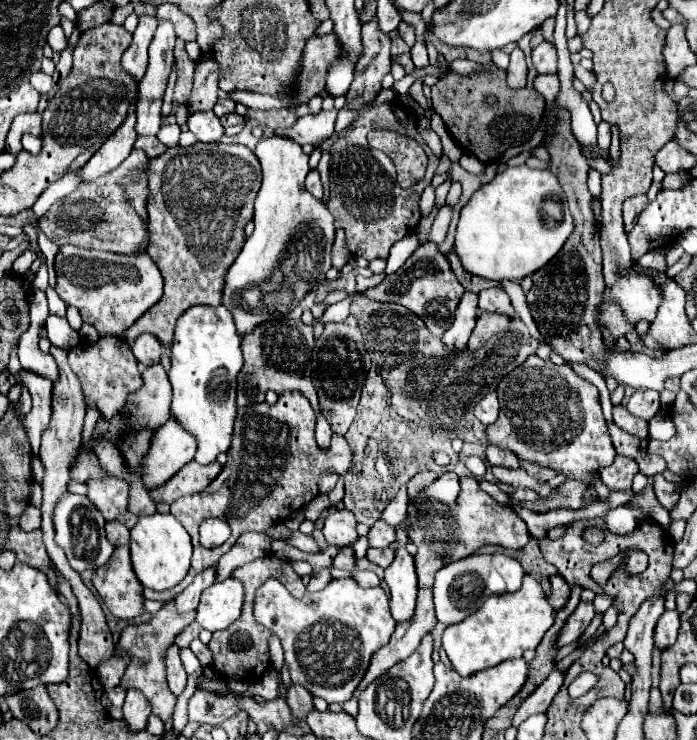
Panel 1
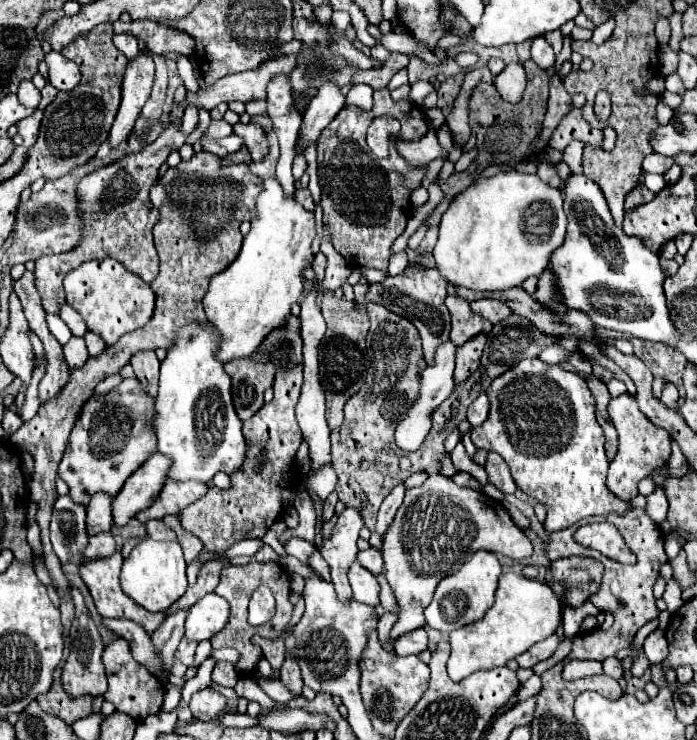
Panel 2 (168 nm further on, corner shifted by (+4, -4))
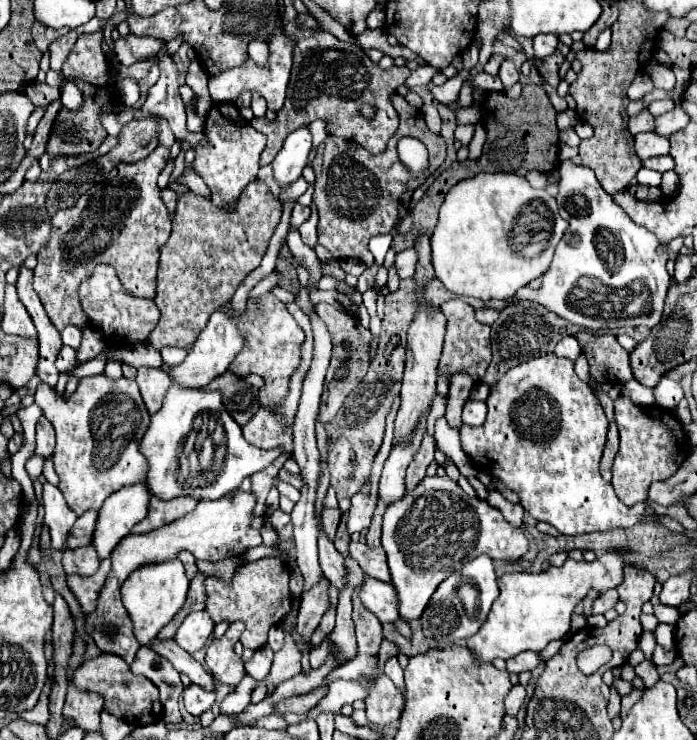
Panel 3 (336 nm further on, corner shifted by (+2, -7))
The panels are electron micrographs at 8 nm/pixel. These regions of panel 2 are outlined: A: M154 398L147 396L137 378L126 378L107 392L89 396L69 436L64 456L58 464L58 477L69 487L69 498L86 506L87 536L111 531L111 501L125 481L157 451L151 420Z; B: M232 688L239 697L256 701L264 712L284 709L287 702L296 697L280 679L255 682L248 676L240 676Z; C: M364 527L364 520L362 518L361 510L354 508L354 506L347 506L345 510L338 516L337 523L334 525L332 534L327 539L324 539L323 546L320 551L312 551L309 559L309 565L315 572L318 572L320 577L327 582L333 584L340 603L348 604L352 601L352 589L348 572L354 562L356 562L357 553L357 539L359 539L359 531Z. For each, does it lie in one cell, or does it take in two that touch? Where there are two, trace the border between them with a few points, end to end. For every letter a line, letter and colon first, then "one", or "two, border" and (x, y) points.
A: two, border (112, 497), (100, 491), (95, 493), (86, 505)
B: two, border (257, 682), (273, 700), (284, 705)
C: two, border (320, 551), (320, 554), (328, 564), (332, 582)

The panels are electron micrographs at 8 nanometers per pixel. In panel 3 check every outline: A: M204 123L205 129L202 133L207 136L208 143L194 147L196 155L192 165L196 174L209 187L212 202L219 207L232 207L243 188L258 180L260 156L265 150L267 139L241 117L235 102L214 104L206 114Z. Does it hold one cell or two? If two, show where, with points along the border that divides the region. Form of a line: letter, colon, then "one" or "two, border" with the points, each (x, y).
A: one

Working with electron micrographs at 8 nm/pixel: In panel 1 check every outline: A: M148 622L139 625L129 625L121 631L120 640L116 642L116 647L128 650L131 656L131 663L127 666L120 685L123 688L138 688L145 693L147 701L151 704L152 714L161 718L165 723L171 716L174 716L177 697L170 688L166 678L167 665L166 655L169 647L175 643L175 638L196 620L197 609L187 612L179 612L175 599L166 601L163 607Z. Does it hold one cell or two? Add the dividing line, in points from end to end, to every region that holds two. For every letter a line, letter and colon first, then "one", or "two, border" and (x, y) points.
A: one

